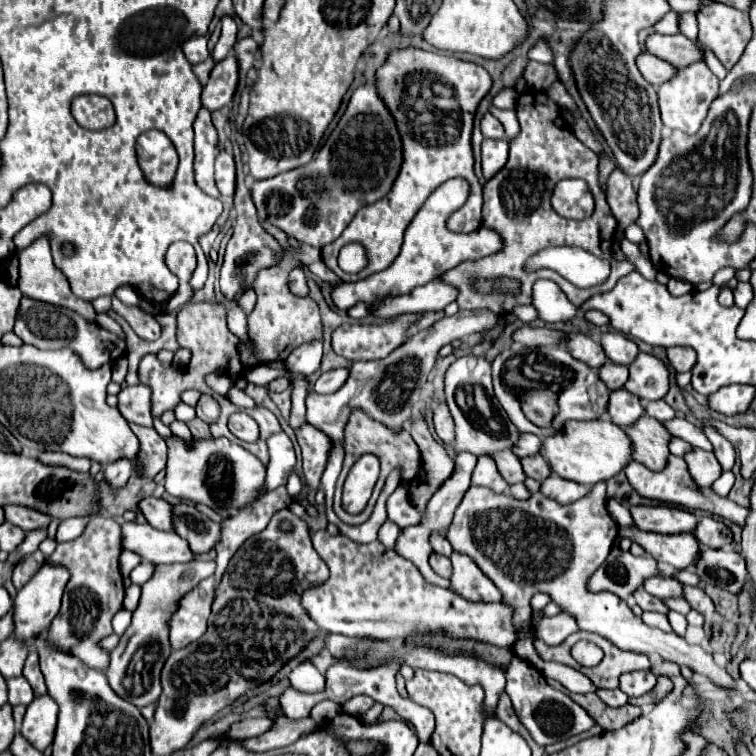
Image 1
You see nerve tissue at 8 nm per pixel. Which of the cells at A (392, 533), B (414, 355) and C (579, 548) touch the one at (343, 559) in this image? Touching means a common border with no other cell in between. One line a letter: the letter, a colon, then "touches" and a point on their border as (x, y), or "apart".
A: touches (384, 546)
B: touches (357, 541)
C: touches (511, 614)

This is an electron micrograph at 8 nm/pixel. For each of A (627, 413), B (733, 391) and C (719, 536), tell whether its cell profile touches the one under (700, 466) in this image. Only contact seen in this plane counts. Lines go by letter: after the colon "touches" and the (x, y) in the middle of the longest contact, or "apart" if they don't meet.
A: apart
B: apart
C: apart

